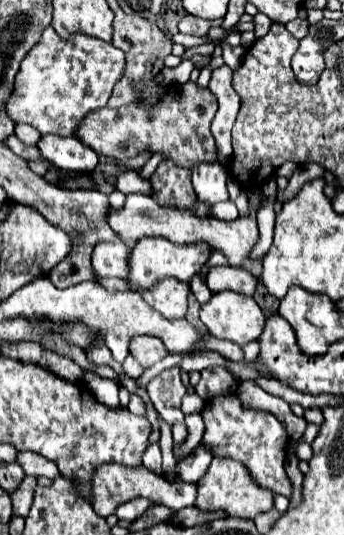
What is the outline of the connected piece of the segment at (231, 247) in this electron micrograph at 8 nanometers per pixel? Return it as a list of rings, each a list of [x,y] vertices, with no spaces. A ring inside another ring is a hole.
[[[260,190],[249,195],[251,215],[238,217],[234,221],[222,221],[222,219],[216,219],[216,217],[204,217],[202,219],[202,217],[196,217],[194,213],[184,211],[184,209],[172,209],[172,207],[162,209],[162,205],[152,201],[154,197],[136,193],[136,195],[126,197],[126,203],[124,203],[122,209],[112,209],[112,213],[108,215],[108,223],[112,223],[112,229],[116,229],[116,233],[120,233],[122,241],[130,241],[130,243],[136,243],[140,237],[166,237],[172,243],[180,243],[180,245],[204,241],[210,247],[222,251],[230,265],[240,267],[242,261],[250,259],[250,253],[252,253],[252,249],[256,247],[256,243],[260,239],[256,215],[252,215],[252,211],[256,210],[257,213],[261,195]]]

